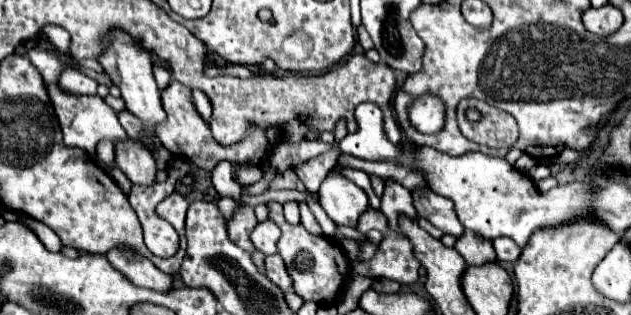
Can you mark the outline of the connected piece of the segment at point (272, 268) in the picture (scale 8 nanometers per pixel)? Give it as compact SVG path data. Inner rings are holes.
M279 254L275 256L267 256L265 258L265 266L267 266L267 278L279 286L283 292L291 290L291 276L287 274L287 268L283 264L283 258Z

